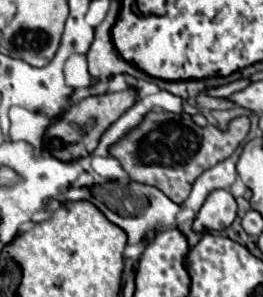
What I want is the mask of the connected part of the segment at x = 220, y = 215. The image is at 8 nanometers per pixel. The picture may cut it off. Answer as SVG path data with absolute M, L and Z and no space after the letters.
M214 190L208 194L206 202L198 210L198 216L194 220L194 230L226 230L238 212L236 198L228 190Z

